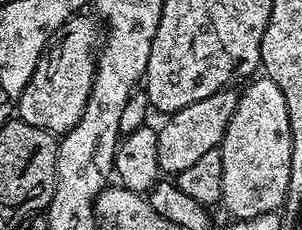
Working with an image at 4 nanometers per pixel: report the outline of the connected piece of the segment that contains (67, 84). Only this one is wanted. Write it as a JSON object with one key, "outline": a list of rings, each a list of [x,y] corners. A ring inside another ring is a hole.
{"outline":[[[85,16],[72,17],[51,35],[35,71],[31,71],[31,79],[27,79],[27,87],[23,87],[23,95],[19,95],[16,116],[31,123],[31,127],[64,135],[79,123],[83,107],[87,107],[97,70],[95,58],[99,52],[99,25],[92,16]]]}

